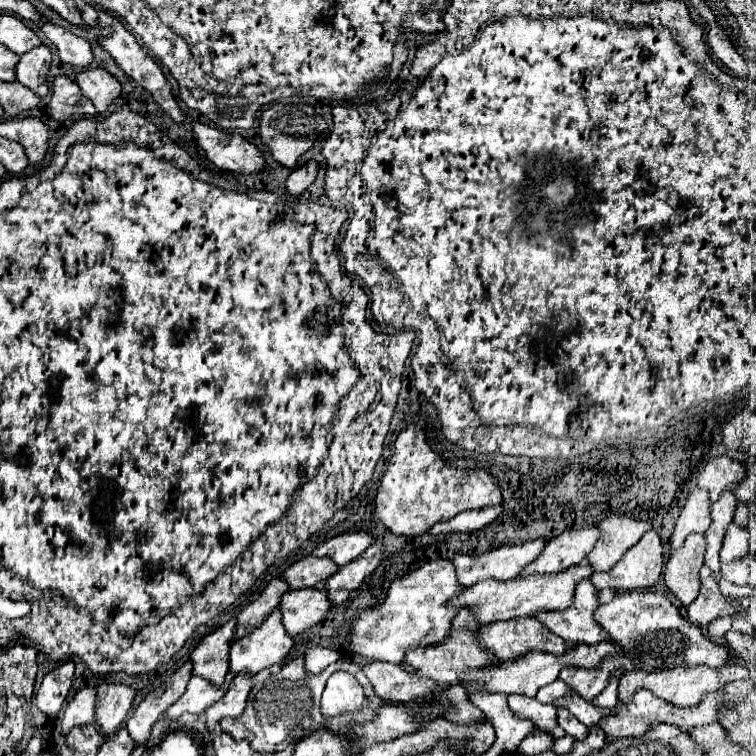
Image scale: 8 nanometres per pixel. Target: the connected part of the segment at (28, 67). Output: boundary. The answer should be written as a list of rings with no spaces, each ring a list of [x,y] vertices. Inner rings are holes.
[[[41,46],[41,48],[33,48],[31,52],[23,54],[19,64],[17,64],[17,80],[27,86],[29,90],[33,90],[39,96],[47,96],[49,92],[49,84],[47,84],[47,76],[49,76],[49,68],[51,68],[51,48],[49,46]]]

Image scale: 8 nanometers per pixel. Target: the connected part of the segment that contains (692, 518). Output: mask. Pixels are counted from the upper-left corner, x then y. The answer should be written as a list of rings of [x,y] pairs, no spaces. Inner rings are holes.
[[[695,488],[689,494],[685,506],[681,508],[681,512],[677,516],[675,530],[673,530],[671,538],[669,538],[671,552],[677,550],[683,544],[685,536],[689,536],[693,532],[705,532],[709,528],[709,524],[711,524],[709,512],[711,512],[711,500],[709,500],[707,492]]]

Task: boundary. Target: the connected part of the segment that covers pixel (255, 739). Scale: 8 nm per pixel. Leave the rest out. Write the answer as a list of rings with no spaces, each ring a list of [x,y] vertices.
[[[297,656],[291,662],[287,662],[285,666],[281,666],[281,670],[275,676],[269,676],[263,684],[255,682],[255,686],[249,692],[249,700],[247,700],[247,708],[239,718],[223,718],[221,720],[221,728],[223,732],[231,734],[233,738],[247,738],[251,748],[255,748],[257,752],[273,752],[275,746],[287,746],[289,738],[293,738],[293,742],[299,742],[301,738],[309,736],[311,732],[315,732],[317,728],[325,726],[331,728],[333,732],[343,732],[351,726],[351,722],[363,722],[367,718],[373,716],[375,706],[371,706],[371,710],[359,710],[359,712],[351,712],[349,714],[339,714],[335,718],[323,718],[321,714],[321,694],[323,694],[323,686],[327,682],[327,678],[337,672],[337,670],[345,670],[349,674],[353,674],[365,688],[367,692],[367,700],[377,704],[377,698],[371,694],[369,686],[363,682],[363,672],[359,666],[355,664],[345,664],[345,662],[337,662],[331,664],[323,674],[319,676],[305,676],[303,670],[305,664],[305,656]]]

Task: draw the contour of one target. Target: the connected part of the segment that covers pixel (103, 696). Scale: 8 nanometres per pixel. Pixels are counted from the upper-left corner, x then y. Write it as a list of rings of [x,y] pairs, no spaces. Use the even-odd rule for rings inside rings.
[[[101,684],[97,686],[97,724],[105,736],[111,736],[123,724],[131,702],[135,698],[135,690],[125,684]]]

